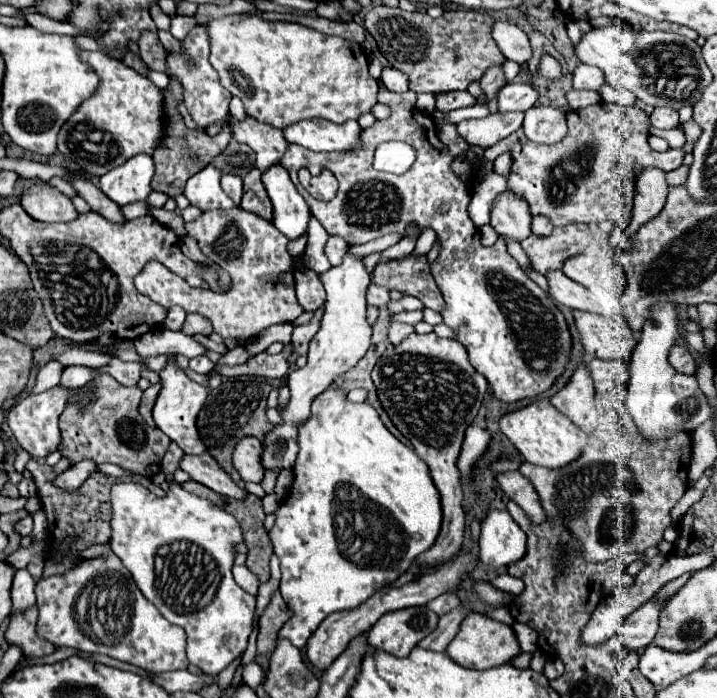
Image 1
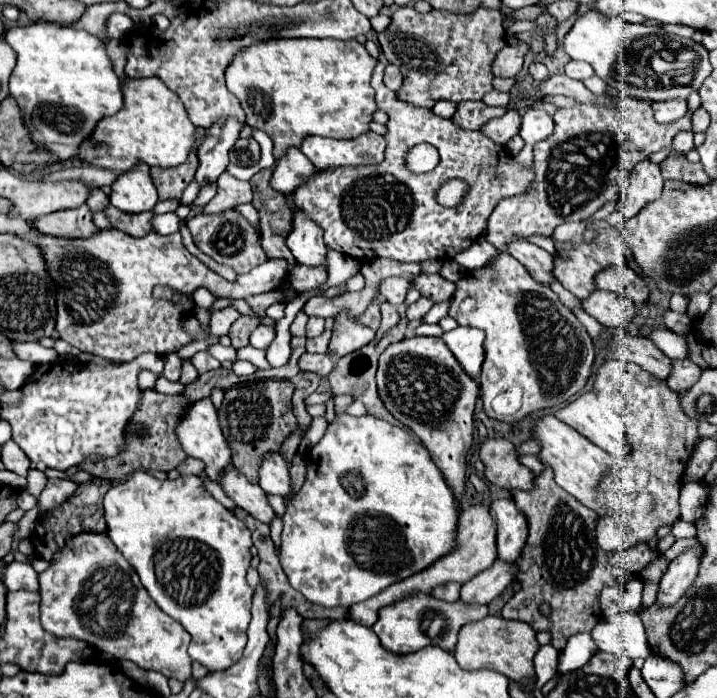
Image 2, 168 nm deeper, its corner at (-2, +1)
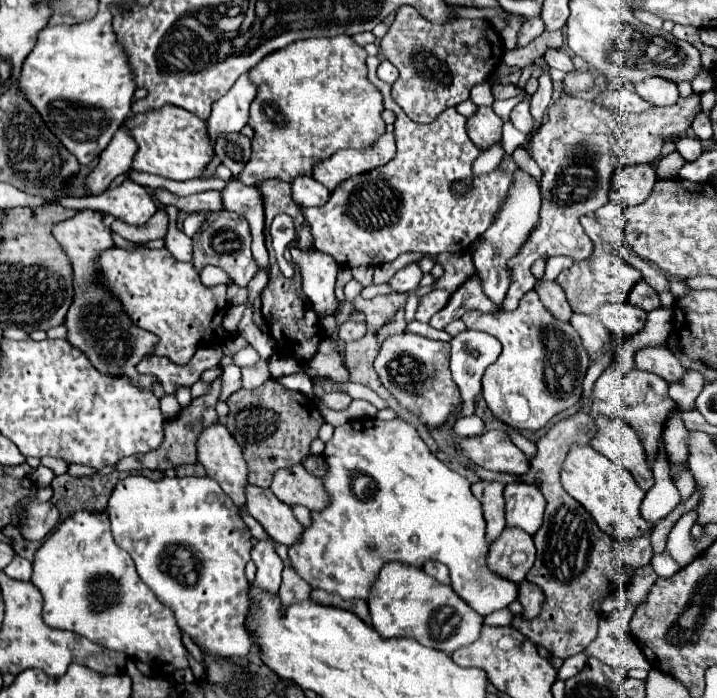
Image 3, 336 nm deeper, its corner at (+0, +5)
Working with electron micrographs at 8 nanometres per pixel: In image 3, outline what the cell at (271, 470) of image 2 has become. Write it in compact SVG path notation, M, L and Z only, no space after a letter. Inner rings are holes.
M302 464L290 466L286 470L276 470L270 490L288 506L302 504L308 510L322 510L328 502L328 496L322 490L322 480L308 474Z

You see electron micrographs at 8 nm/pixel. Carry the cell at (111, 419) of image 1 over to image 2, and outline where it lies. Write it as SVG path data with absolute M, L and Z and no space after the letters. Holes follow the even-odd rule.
M144 390L140 410L134 414L132 424L128 424L128 448L122 450L116 458L108 458L104 462L84 462L84 466L78 468L90 472L92 476L108 480L124 480L128 474L136 470L160 470L160 472L174 470L188 458L176 438L176 424L192 404L194 400L188 400L180 394L166 396L154 390Z

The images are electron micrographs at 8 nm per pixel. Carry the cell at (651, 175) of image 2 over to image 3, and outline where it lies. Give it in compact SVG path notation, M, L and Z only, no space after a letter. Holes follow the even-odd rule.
M638 164L638 166L622 166L612 180L610 200L616 202L620 208L640 204L646 200L656 184L656 170L652 164Z

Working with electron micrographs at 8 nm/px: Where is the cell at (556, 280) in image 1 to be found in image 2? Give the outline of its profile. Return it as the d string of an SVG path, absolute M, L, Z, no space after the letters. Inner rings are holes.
M596 290L596 294L592 294L592 298L586 298L582 306L602 326L614 330L628 326L636 318L634 302L628 302L626 298L620 298L618 294L604 290Z

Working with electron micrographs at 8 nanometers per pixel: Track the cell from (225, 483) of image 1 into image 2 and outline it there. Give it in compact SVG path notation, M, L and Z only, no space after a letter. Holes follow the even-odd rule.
M228 468L222 478L220 478L220 486L224 488L224 492L240 506L244 508L252 518L270 524L276 516L276 512L272 510L272 506L268 504L268 496L264 496L264 490L256 484L250 484L244 474L240 474L236 468Z

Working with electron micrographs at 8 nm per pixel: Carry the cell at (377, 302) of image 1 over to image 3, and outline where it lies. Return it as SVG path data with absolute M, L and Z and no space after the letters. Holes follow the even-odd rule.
M414 262L414 264L398 270L398 272L392 276L392 280L388 282L388 286L390 286L394 292L406 292L406 294L410 294L410 292L414 292L414 290L418 288L420 280L422 280L422 270L420 270L418 264Z

